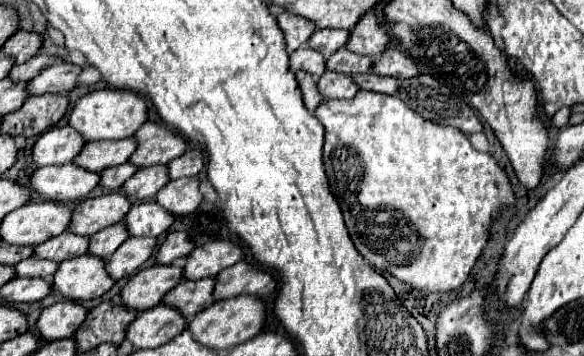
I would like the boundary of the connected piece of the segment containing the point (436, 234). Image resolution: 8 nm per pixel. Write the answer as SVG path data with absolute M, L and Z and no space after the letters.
M358 91L356 97L352 99L330 99L330 101L322 101L316 109L316 119L324 125L324 129L328 131L328 157L324 157L324 167L326 167L326 175L330 181L330 189L338 201L338 205L342 207L344 213L344 221L346 227L350 231L350 237L356 245L356 249L360 251L360 255L378 271L388 271L390 275L394 275L396 279L416 287L416 289L428 289L428 291L452 291L456 287L460 287L468 275L470 269L474 267L476 259L480 257L486 239L488 239L488 227L492 221L492 215L514 203L514 193L512 187L508 183L506 173L498 167L498 163L488 155L488 153L480 153L476 149L472 149L468 137L458 131L456 127L442 127L436 125L432 121L422 119L420 115L416 115L412 109L408 109L400 99L396 99L394 95L384 95L384 93L370 93L370 91Z

